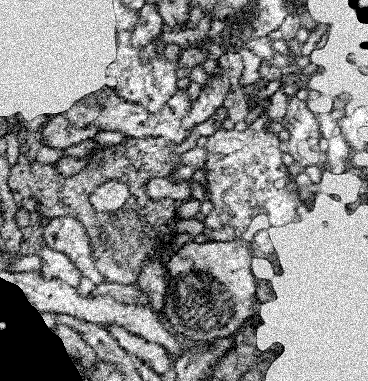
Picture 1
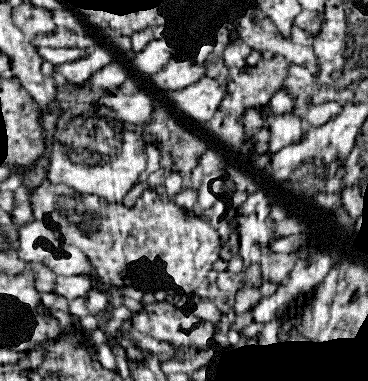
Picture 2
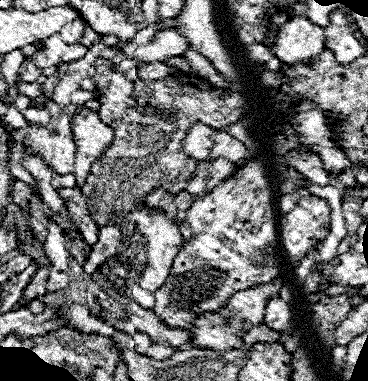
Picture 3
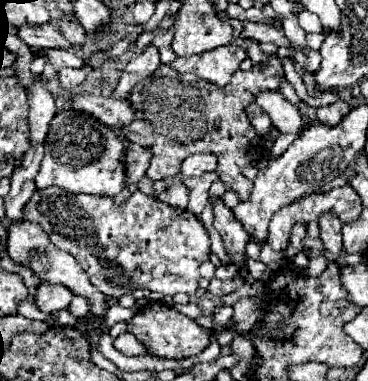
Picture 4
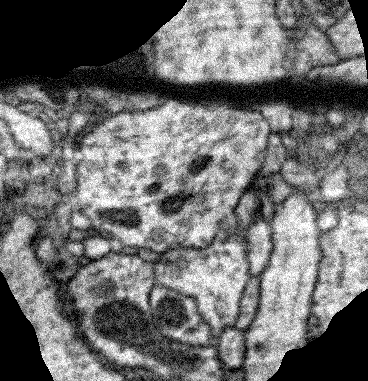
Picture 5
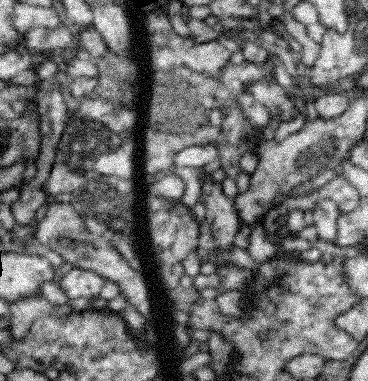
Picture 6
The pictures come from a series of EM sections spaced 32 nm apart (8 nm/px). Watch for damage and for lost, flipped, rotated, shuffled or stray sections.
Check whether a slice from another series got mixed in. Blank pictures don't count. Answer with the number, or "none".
5

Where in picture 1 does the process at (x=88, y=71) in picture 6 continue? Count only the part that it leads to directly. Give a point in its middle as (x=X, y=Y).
(x=152, y=380)

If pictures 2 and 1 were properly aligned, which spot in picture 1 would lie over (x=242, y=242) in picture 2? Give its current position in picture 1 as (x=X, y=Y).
(x=205, y=120)

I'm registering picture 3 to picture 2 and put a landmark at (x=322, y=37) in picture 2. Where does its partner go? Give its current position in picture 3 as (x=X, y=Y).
(x=90, y=20)

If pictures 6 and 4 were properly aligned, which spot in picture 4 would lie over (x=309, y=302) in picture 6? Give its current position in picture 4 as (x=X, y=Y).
(x=316, y=310)

